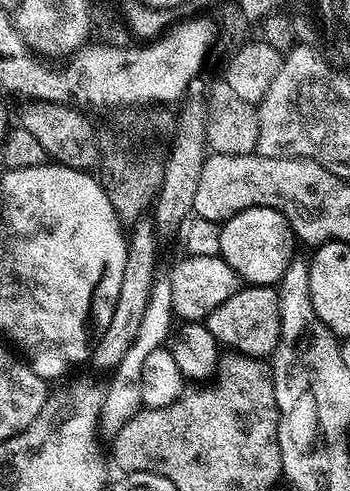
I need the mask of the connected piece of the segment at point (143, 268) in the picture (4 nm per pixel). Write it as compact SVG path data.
M149 217L138 219L128 232L127 265L123 265L123 282L119 284L119 301L115 301L115 313L111 313L111 325L107 325L107 333L99 337L92 353L92 358L98 359L107 366L107 369L114 369L119 365L124 353L139 334L139 325L142 324L142 318L146 314L147 301L151 298L152 282L155 281L159 268L157 238L159 238L157 226Z

